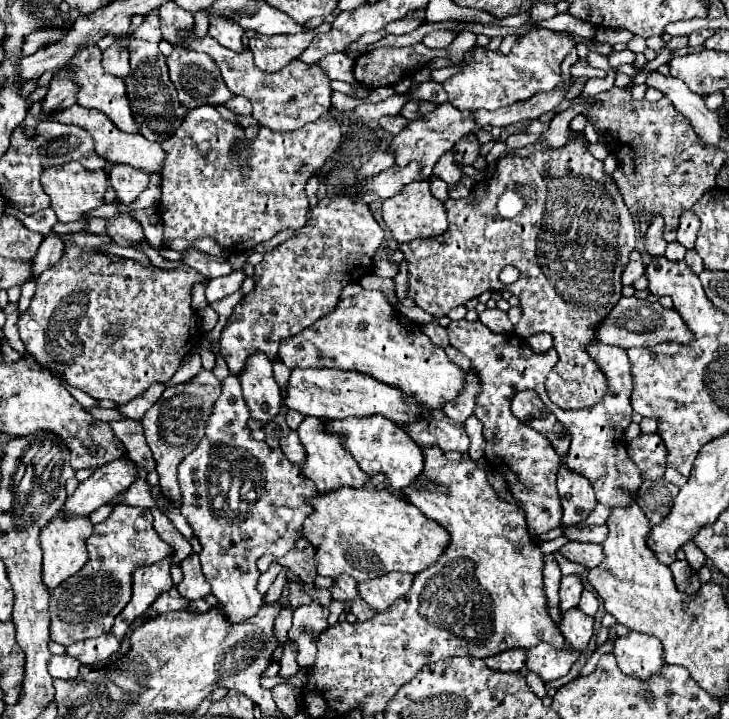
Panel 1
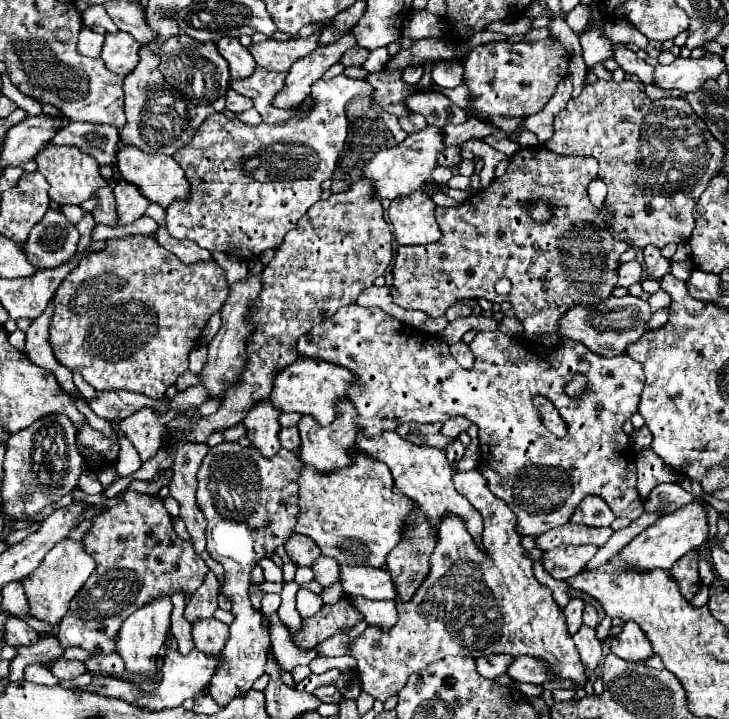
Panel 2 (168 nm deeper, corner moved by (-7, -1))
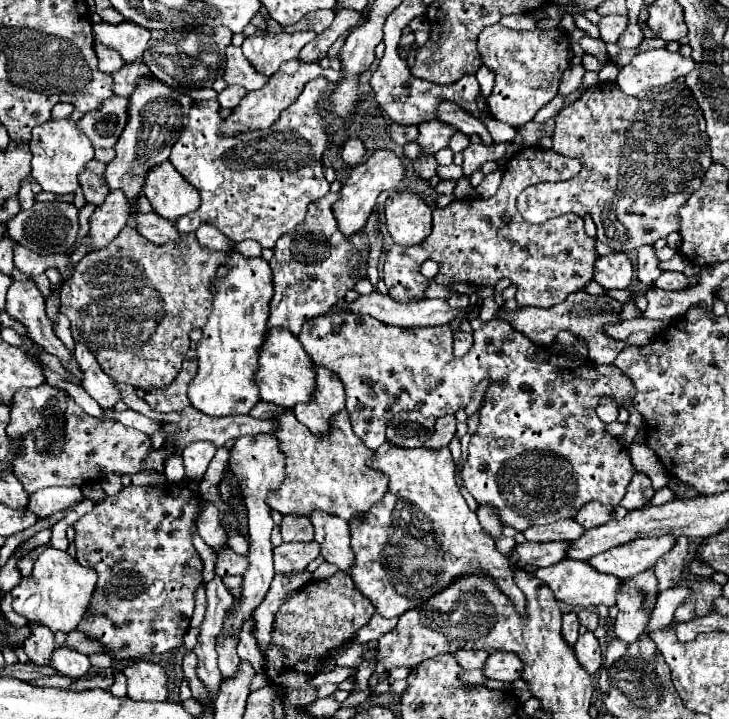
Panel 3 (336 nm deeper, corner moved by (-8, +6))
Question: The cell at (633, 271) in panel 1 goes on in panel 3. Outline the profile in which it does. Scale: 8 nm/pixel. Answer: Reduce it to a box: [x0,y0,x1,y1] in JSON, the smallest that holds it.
[593,253,633,289]

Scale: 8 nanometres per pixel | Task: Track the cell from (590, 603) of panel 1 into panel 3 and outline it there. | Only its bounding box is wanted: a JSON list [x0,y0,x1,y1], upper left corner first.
[579,609,599,633]

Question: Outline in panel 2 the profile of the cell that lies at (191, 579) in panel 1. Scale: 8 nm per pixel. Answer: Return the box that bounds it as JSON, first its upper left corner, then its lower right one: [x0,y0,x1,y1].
[184,570,218,622]

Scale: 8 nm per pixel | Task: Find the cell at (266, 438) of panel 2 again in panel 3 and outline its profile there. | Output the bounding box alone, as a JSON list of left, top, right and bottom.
[221,435,285,635]

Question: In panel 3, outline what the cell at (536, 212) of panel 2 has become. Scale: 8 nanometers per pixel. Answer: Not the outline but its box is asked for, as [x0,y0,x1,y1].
[517,83,711,253]

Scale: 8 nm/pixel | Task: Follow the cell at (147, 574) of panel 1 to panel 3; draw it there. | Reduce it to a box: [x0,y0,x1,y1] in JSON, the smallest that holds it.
[125,661,167,701]

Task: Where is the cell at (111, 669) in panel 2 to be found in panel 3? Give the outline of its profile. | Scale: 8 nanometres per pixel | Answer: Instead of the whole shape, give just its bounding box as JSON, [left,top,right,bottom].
[111,671,127,697]

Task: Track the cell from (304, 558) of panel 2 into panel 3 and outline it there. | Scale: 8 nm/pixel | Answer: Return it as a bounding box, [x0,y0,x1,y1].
[281,515,313,541]

